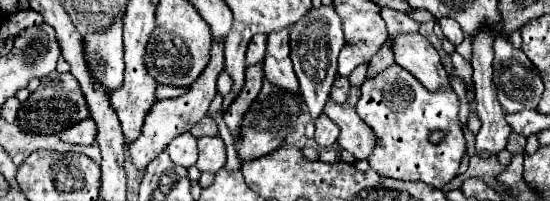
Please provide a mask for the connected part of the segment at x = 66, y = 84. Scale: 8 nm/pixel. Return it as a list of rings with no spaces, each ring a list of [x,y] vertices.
[[[52,71],[48,77],[40,79],[40,87],[30,93],[30,97],[22,103],[18,113],[18,125],[26,133],[34,135],[56,135],[64,129],[70,129],[72,125],[88,119],[90,113],[84,105],[84,95],[80,93],[78,81],[72,77],[72,73],[58,73]]]

